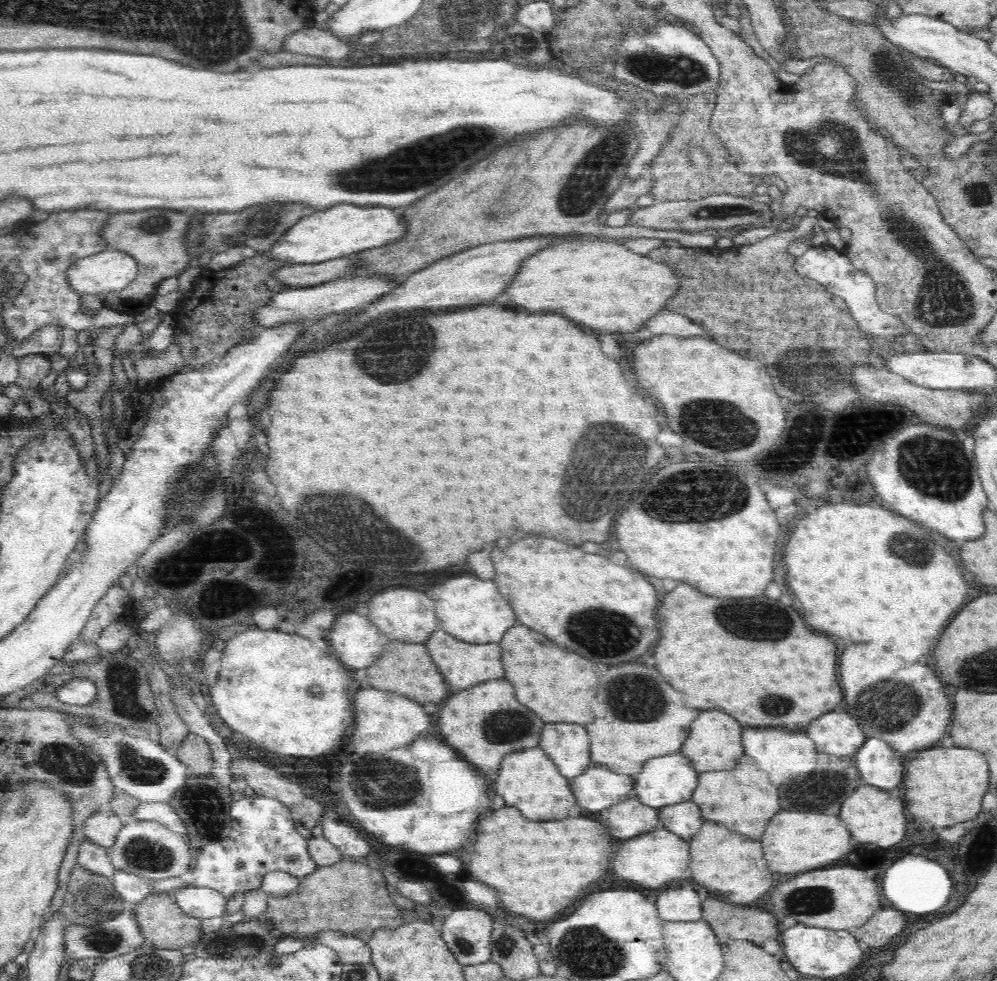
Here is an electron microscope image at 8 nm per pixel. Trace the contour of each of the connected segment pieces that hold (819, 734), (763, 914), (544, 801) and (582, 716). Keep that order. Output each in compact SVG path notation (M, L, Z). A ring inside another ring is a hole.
M828 712L808 726L808 736L816 749L839 757L853 756L867 739L863 730L846 712Z
M708 898L702 908L704 920L710 922L719 942L743 939L760 945L766 942L766 938L778 938L776 920L766 910L734 906L716 898Z
M539 746L504 756L494 781L496 794L500 794L508 806L516 806L528 820L562 820L568 818L570 808L576 806L570 780L560 774L556 763Z
M519 623L508 628L499 643L505 679L516 688L515 696L524 706L534 710L545 723L568 720L574 724L586 724L594 720L588 702L594 698L592 688L596 688L600 680L596 664L560 648L540 632L532 632L532 629Z

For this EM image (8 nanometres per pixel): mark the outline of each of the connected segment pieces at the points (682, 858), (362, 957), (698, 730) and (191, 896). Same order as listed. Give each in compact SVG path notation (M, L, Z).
M663 826L658 827L652 832L636 836L620 844L614 856L614 872L620 878L638 882L646 888L660 888L668 884L670 880L684 876L684 872L688 870L688 860L690 860L688 848L690 848L688 842L684 842L680 836L672 834Z
M323 931L315 940L338 953L344 964L368 964L371 962L371 951L364 941L340 933L339 931Z
M708 710L700 712L700 716L692 722L690 736L684 740L680 752L694 765L697 773L714 770L728 770L738 764L739 758L744 756L742 748L742 726L722 710Z
M184 887L174 890L176 905L193 918L210 919L225 917L228 900L224 895L204 887Z

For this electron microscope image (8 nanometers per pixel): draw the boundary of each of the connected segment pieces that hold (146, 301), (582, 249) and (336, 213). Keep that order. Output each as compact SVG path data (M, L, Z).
M154 208L148 212L110 214L101 230L106 248L127 252L136 259L139 269L136 278L126 288L105 295L103 306L132 316L149 307L159 284L170 276L180 275L190 262L191 255L183 243L189 222L190 218L182 212L172 212L166 208Z
M584 238L551 244L524 259L514 278L502 292L504 300L501 301L505 306L520 306L530 312L558 312L574 322L598 330L596 334L620 334L639 330L652 315L666 310L666 301L679 288L679 275L674 269L648 258L647 255L636 254L622 242L612 239Z
M338 204L336 208L314 212L312 216L294 224L276 244L268 250L273 260L294 264L314 264L360 251L375 249L399 239L407 224L390 208L356 208L352 204Z

